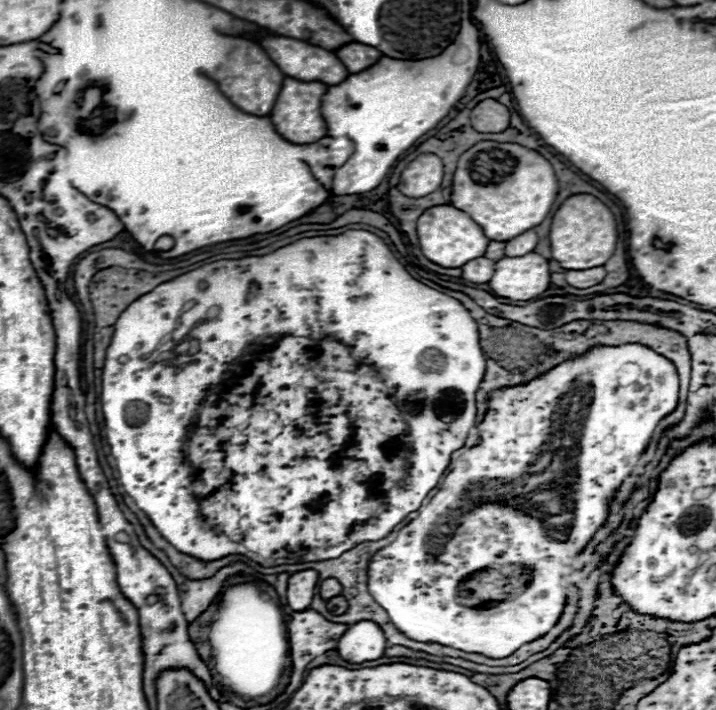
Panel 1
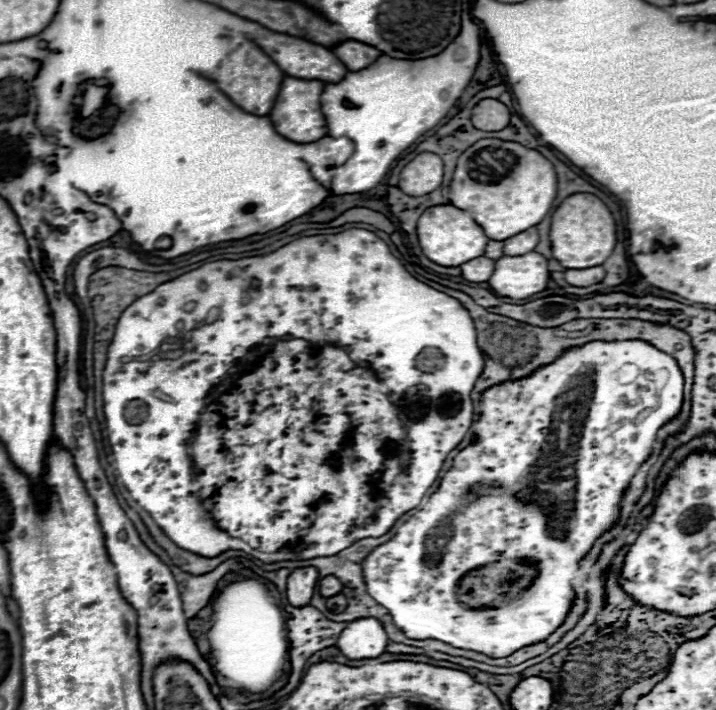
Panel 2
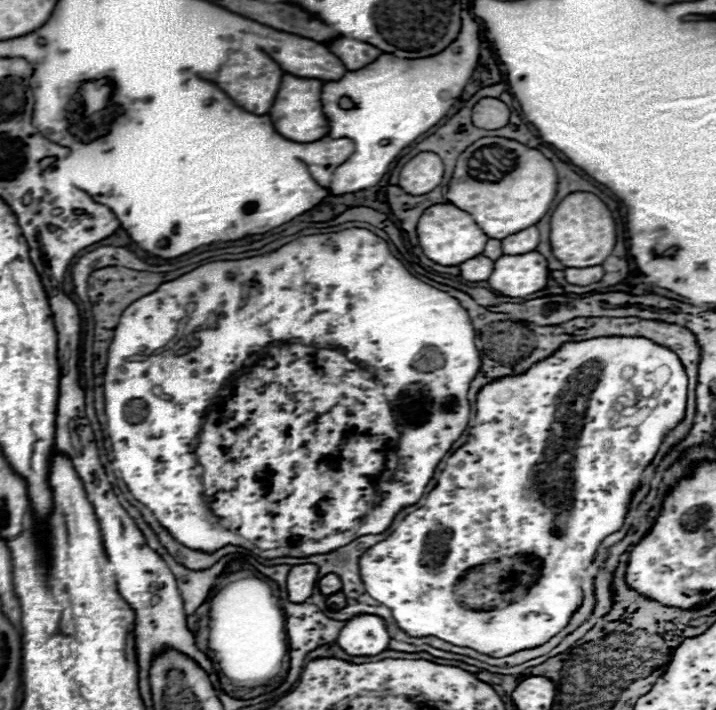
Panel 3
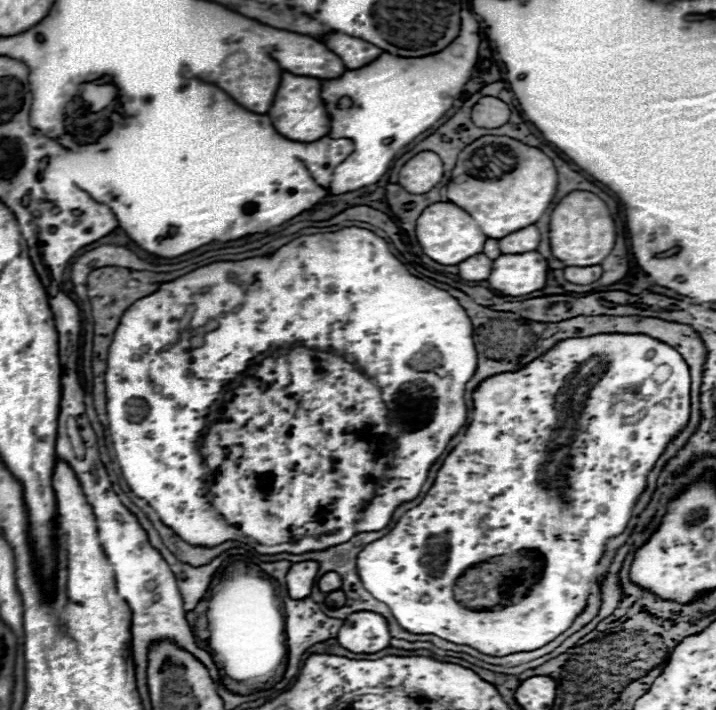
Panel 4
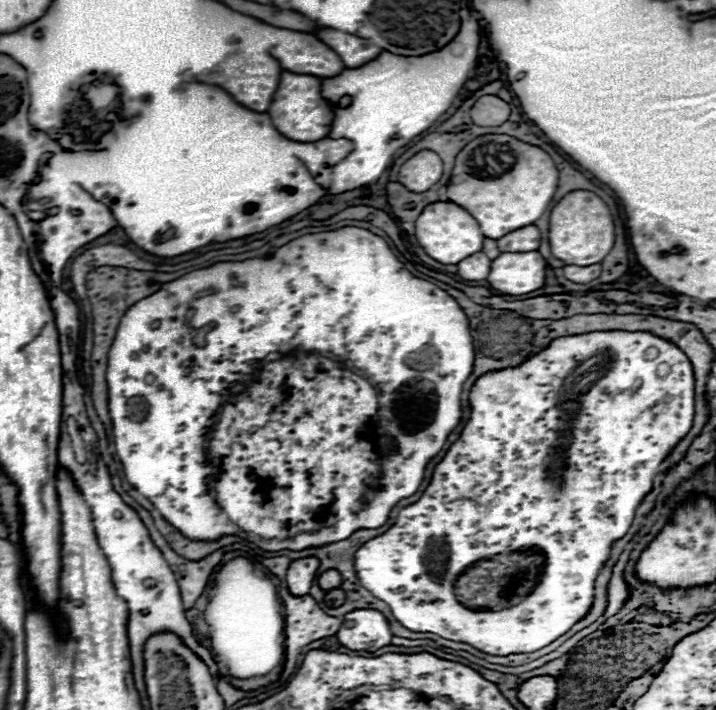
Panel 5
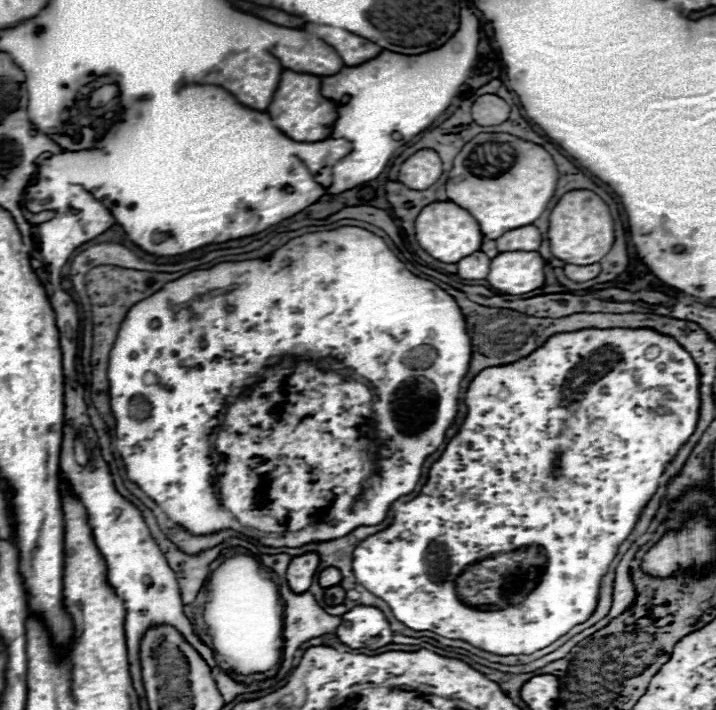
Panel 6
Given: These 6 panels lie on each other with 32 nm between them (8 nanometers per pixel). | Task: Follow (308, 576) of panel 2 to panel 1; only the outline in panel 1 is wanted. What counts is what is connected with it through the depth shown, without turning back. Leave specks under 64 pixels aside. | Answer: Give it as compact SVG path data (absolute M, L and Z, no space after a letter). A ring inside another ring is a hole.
M312 568L292 574L288 578L288 604L294 610L308 608L314 598L316 584L318 584L318 572Z

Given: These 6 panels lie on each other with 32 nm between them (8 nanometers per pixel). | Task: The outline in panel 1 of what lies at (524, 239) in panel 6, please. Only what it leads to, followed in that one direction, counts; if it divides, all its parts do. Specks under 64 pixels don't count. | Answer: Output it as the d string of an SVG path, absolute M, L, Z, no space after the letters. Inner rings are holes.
M532 228L532 230L516 236L516 240L508 240L508 244L504 248L504 254L506 256L524 256L524 254L532 252L536 248L536 244L538 244L538 234Z

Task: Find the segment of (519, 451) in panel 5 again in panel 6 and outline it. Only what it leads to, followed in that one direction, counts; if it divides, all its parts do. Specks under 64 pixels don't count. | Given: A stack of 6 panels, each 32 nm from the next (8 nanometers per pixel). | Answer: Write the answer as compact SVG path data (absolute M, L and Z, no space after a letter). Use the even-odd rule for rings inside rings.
M584 328L584 330L576 330L576 332L562 332L562 334L550 336L540 348L536 348L534 352L530 352L528 356L524 356L524 358L520 358L520 360L516 360L516 362L512 362L512 364L504 364L504 366L480 370L480 372L472 378L472 382L470 382L470 386L468 386L468 390L466 390L464 404L466 404L466 416L464 416L464 420L462 420L462 424L460 424L456 436L446 444L446 448L444 448L444 452L440 454L440 458L438 458L436 462L432 462L432 466L430 466L430 470L428 470L428 480L426 480L426 484L420 488L420 494L418 494L414 500L410 500L406 506L402 506L400 512L396 512L396 516L394 516L394 520L392 520L392 524L390 524L388 528L384 528L382 532L376 532L376 534L372 534L372 536L368 536L362 544L356 546L356 550L354 550L354 560L352 560L354 576L356 576L356 580L358 580L366 590L370 590L374 596L386 600L388 606L390 606L390 610L392 610L392 614L396 616L396 620L400 620L402 624L406 624L406 626L412 628L412 630L430 630L430 632L436 632L436 634L440 634L440 636L444 636L444 638L464 640L464 642L468 642L468 644L472 644L472 646L476 646L476 648L486 650L486 652L496 654L496 656L532 654L532 652L542 650L542 648L550 646L552 642L556 642L560 636L564 636L566 632L570 632L576 624L582 624L584 620L588 620L588 618L592 616L592 612L596 610L598 598L600 598L600 582L602 582L602 576L608 572L608 566L610 566L610 562L614 560L614 556L618 554L620 544L622 544L622 542L630 536L630 532L634 530L636 522L640 520L642 510L646 508L646 504L650 502L650 498L656 494L656 490L658 490L658 480L660 480L660 476L664 474L666 466L676 458L678 450L688 442L688 438L690 438L690 436L694 434L694 430L696 430L696 424L698 424L698 418L700 418L700 370L698 370L698 364L694 364L694 358L692 358L674 338L668 338L668 336L664 336L664 334L652 332L650 328L642 328L642 330L640 330L640 328L604 328L604 330L602 330L602 328ZM650 346L658 346L658 348L660 348L660 354L658 354L656 358L652 358L652 360L646 358L646 350L648 350ZM528 544L538 544L538 546L546 548L547 560L545 569L541 580L534 588L534 592L532 592L530 596L526 596L526 602L522 602L522 604L518 604L518 606L512 606L512 608L506 608L506 610L496 610L496 612L486 612L486 614L482 612L480 616L472 618L472 608L466 606L466 604L462 604L462 602L458 600L458 596L456 596L456 584L454 584L456 578L464 572L464 566L474 564L474 562L478 562L478 560L484 560L484 558L488 558L488 556L492 556L492 554L496 554L496 552L510 552L510 550L516 550L516 548L522 548L522 546L528 546Z

